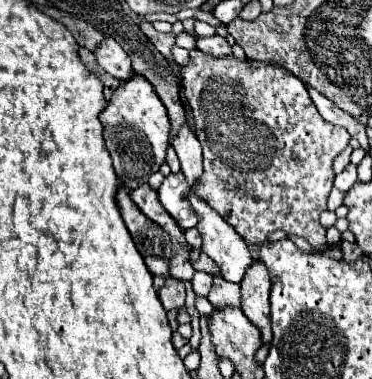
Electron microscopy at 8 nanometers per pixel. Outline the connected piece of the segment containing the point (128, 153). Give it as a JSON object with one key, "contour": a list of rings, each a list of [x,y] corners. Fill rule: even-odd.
{"contour":[[[132,71],[130,81],[122,81],[122,85],[112,93],[112,99],[100,113],[100,123],[104,127],[104,141],[112,155],[114,169],[122,179],[122,185],[136,189],[148,183],[150,175],[156,173],[166,161],[170,119],[166,117],[166,107],[158,99],[154,87],[146,81],[146,77]]]}

